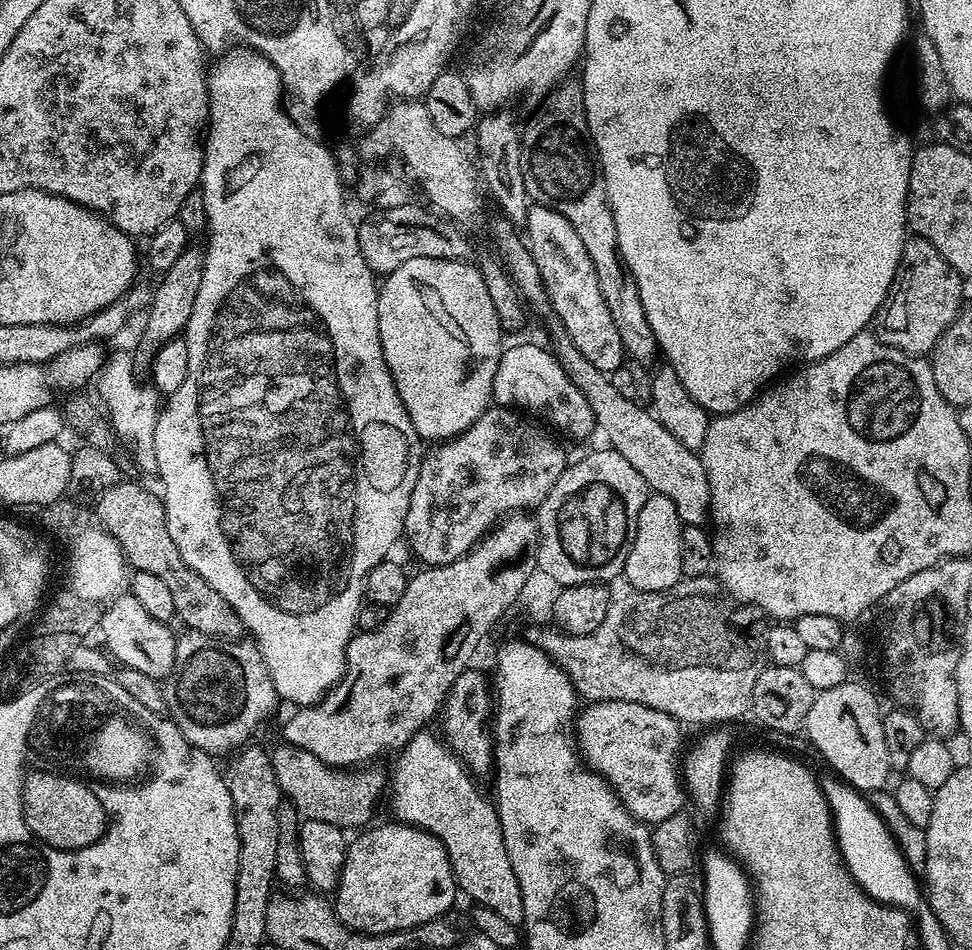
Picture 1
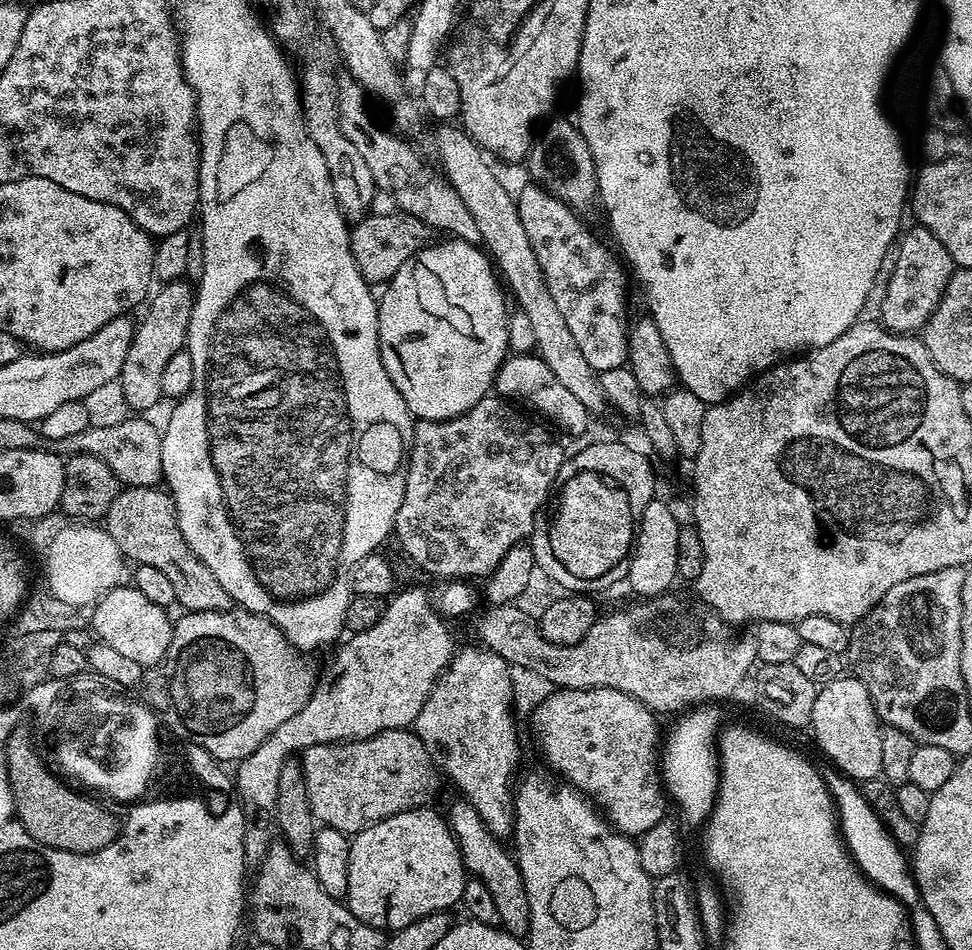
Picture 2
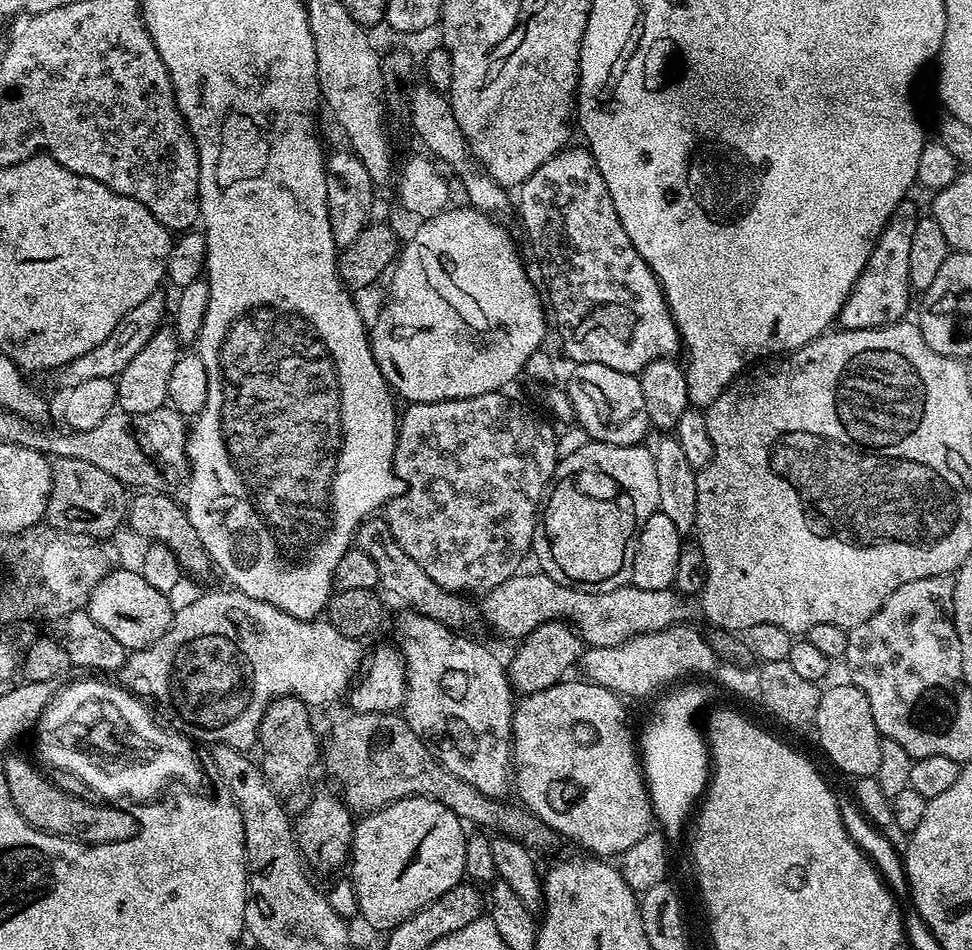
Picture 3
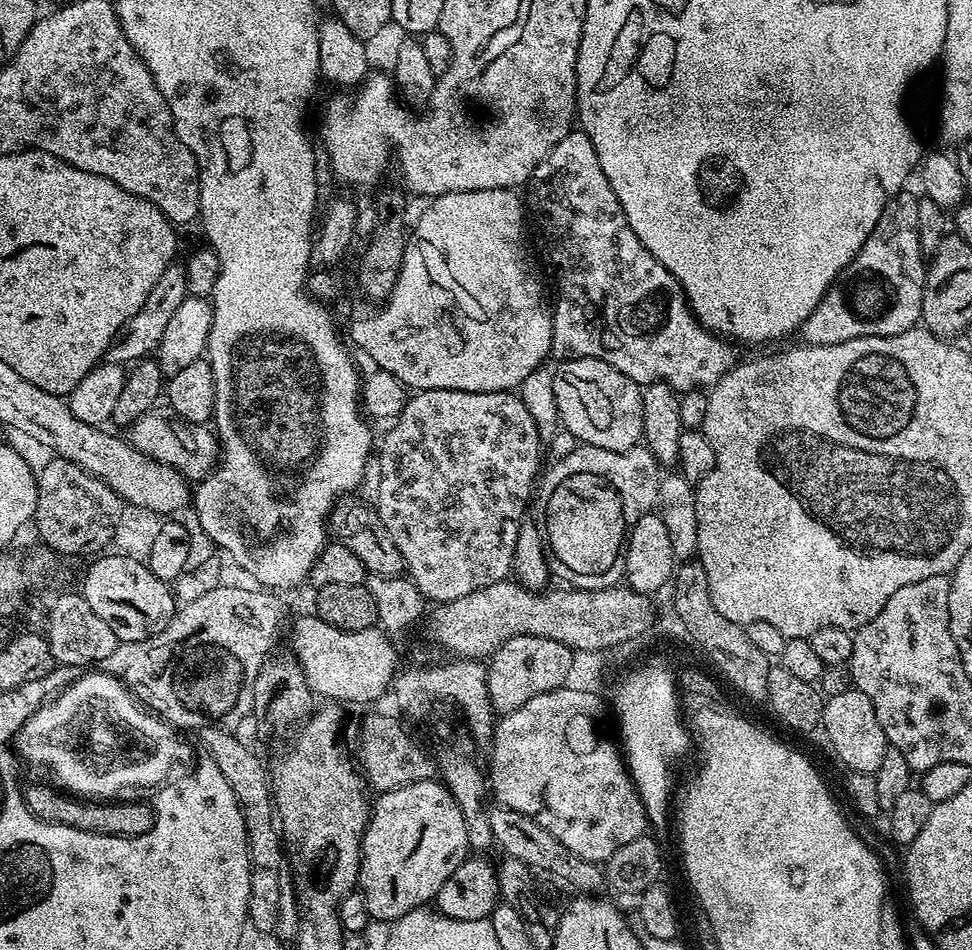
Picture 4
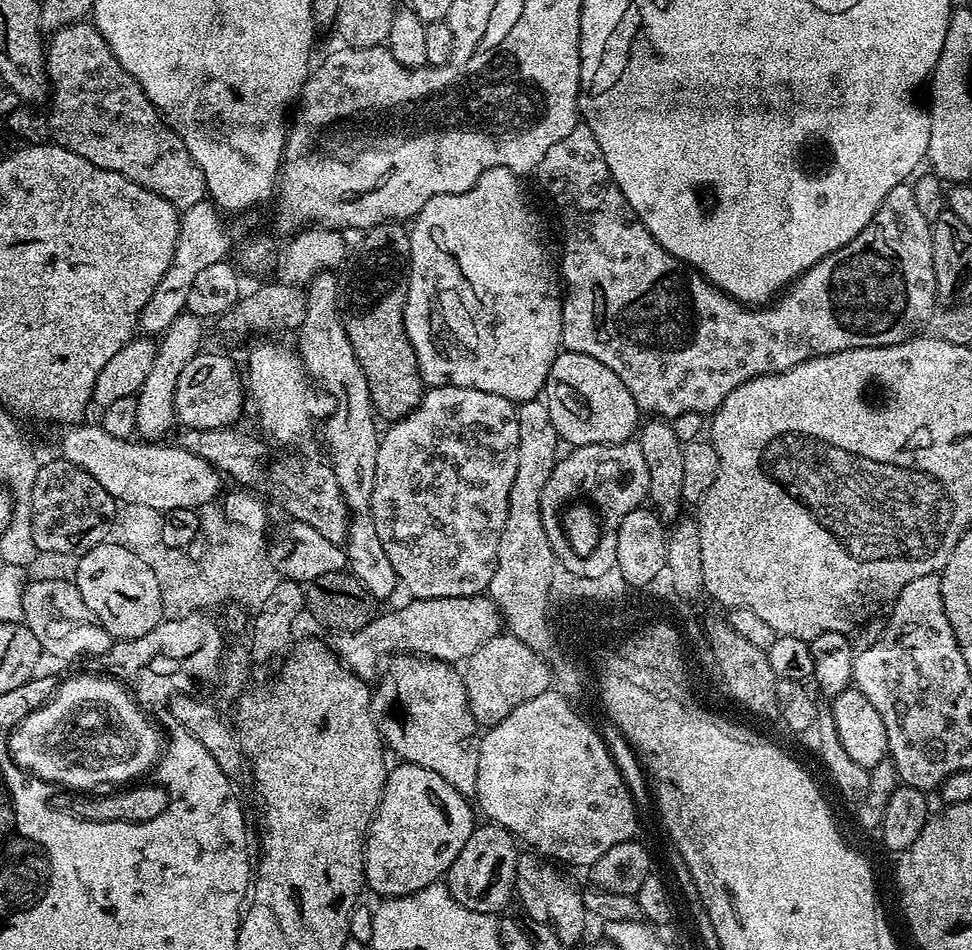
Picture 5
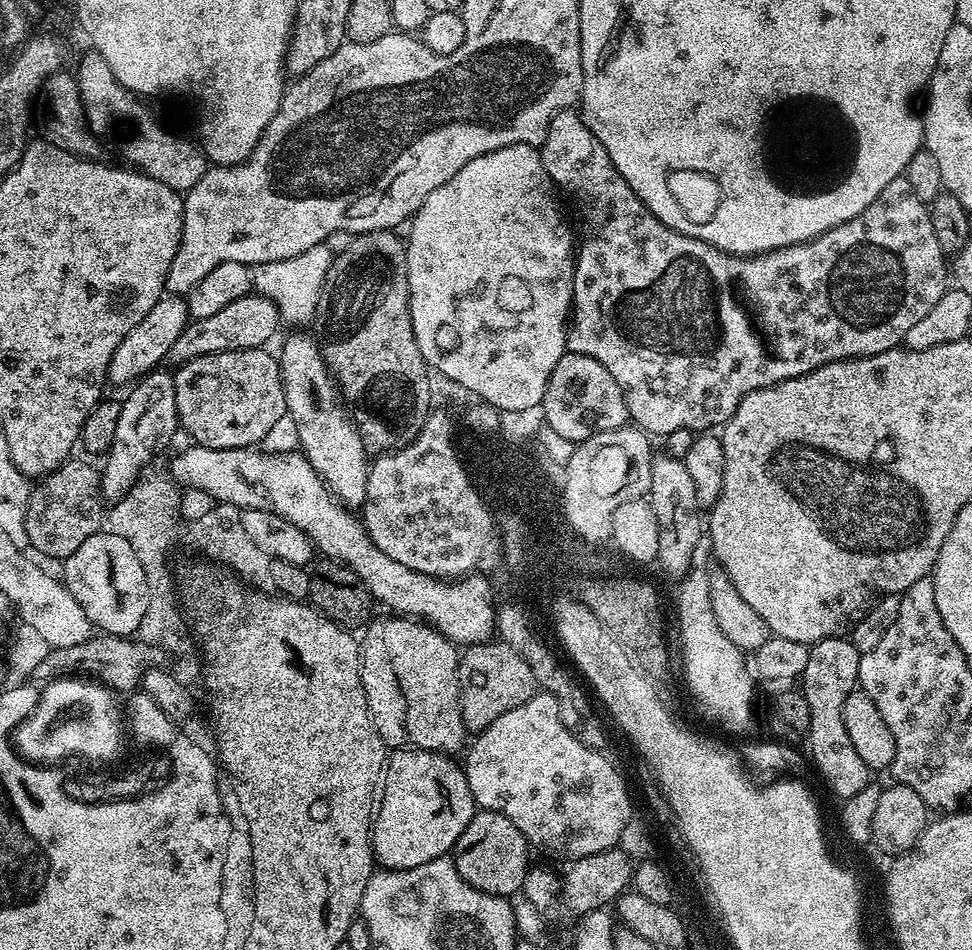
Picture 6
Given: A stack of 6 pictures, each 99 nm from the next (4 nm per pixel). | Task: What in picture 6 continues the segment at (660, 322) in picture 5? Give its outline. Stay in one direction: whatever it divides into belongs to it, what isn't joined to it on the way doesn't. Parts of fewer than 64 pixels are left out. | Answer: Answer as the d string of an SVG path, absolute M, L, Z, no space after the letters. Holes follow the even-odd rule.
M565 110L553 118L544 143L538 151L542 158L542 166L553 185L561 193L564 192L576 203L576 212L580 215L580 224L584 227L584 237L579 237L574 270L574 290L572 291L572 311L568 329L567 351L577 352L583 356L594 358L610 370L614 382L624 395L628 407L628 415L635 427L656 438L669 436L674 430L688 428L700 434L705 430L719 429L738 410L742 398L754 390L769 388L781 384L783 380L793 380L799 376L810 374L816 368L826 366L839 360L853 360L859 356L882 354L891 348L899 348L906 338L906 330L915 326L930 310L934 310L938 300L950 288L950 272L946 267L946 254L942 246L938 246L938 238L934 234L934 222L930 222L929 205L914 194L910 182L906 179L895 180L862 210L850 222L842 222L822 235L808 240L805 244L791 244L785 248L775 248L773 252L758 252L755 256L733 256L731 252L723 252L713 244L702 242L698 238L690 238L670 226L666 226L650 209L630 190L626 178L618 174L614 162L610 162L610 154L606 154L606 146L598 142L598 138L588 129L588 122L576 110Z

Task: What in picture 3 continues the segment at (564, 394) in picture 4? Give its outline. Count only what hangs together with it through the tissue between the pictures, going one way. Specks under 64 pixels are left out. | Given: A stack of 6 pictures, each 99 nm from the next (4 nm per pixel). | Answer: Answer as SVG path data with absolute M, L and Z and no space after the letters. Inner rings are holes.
M598 362L577 364L571 370L566 393L573 406L575 423L584 428L588 437L601 444L640 444L643 436L650 432L650 425L639 375L610 370L610 366Z

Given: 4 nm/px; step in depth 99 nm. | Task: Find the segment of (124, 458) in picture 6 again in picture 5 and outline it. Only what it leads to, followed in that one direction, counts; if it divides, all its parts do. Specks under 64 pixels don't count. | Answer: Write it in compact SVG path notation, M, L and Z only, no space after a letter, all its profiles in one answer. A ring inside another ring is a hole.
M189 312L180 313L157 341L154 363L136 395L136 432L142 434L141 437L145 441L156 442L165 439L165 435L176 424L174 390L177 389L182 367L202 350L202 324L201 317Z

